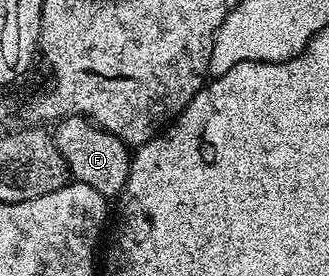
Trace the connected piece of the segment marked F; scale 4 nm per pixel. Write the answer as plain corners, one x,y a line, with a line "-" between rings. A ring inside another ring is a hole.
74,114
64,115
55,126
56,128
53,128
55,145
61,158
67,160
70,179
85,186
93,186
93,190
97,190
97,194
102,196
118,197
123,191
131,169
132,153
128,145
94,127
90,120

